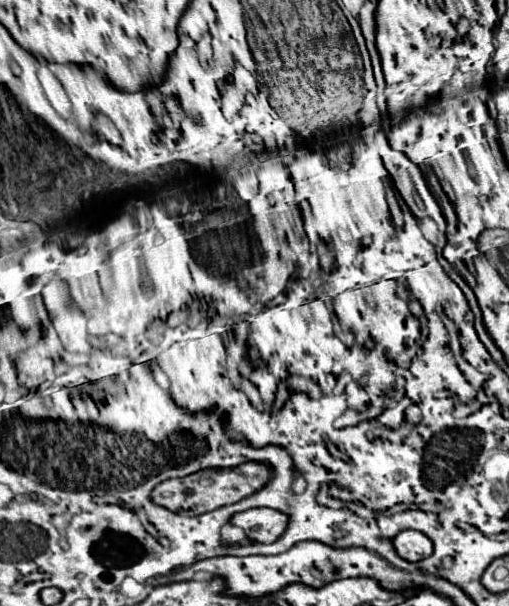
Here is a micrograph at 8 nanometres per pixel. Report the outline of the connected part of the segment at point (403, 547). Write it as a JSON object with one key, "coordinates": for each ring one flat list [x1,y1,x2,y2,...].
{"coordinates":[[403,530,393,540,395,550,401,558,409,562,417,562,427,558,433,552,433,542,419,530]]}

